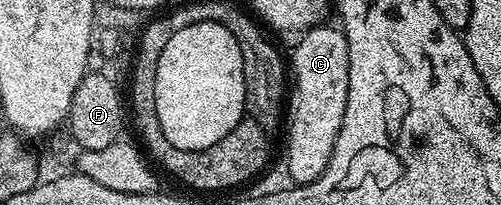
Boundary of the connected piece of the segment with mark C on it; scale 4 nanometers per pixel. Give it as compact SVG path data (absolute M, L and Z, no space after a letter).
M327 25L312 26L300 37L303 39L296 44L291 58L289 54L289 70L292 75L295 73L295 87L290 87L289 101L285 106L287 174L295 184L312 182L321 176L321 172L325 172L329 156L333 156L333 144L337 144L337 132L341 132L341 124L345 120L345 104L349 96L349 44L342 29L335 27L334 30Z

